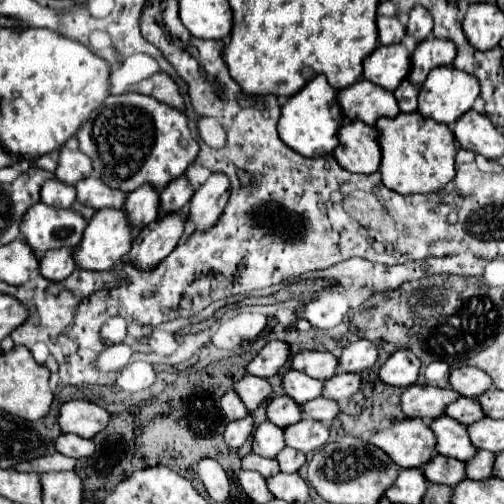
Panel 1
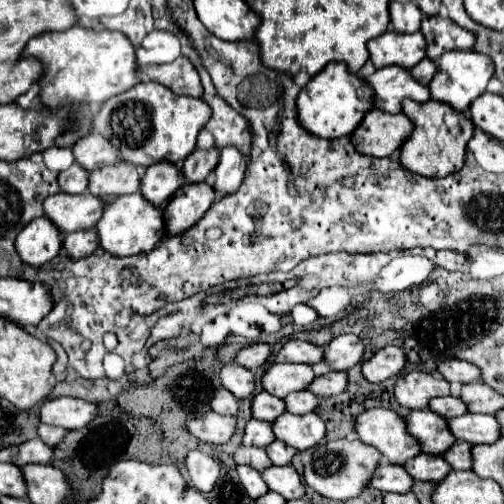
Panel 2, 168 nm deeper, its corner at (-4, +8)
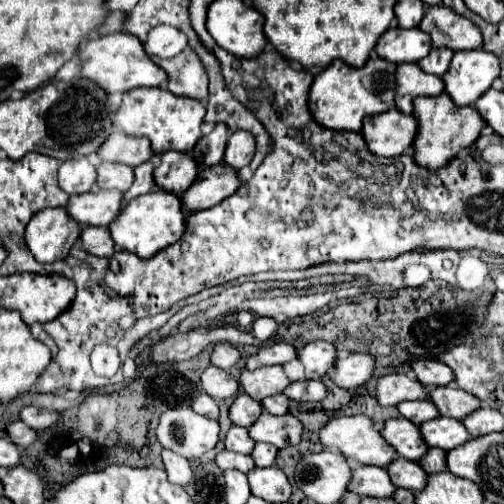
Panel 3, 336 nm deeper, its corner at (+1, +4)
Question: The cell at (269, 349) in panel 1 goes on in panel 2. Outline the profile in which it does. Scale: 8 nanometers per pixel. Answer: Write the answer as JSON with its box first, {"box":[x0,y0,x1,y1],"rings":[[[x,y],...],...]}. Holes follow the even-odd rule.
{"box":[235,344,271,370],"rings":[[[253,344],[253,346],[243,348],[237,354],[235,362],[249,368],[249,370],[253,370],[253,368],[263,366],[269,360],[269,356],[271,356],[271,344]]]}

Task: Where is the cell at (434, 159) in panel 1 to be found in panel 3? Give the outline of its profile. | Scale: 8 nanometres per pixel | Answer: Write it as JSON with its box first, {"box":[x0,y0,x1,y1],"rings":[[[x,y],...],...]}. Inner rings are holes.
{"box":[414,92,486,168],"rings":[[[442,92],[440,96],[416,98],[414,116],[420,120],[418,136],[414,140],[414,160],[426,168],[440,168],[448,160],[458,156],[464,148],[470,148],[480,136],[480,130],[486,126],[484,118],[476,112],[474,106],[456,108],[456,104],[452,104],[452,98],[446,92]]]}

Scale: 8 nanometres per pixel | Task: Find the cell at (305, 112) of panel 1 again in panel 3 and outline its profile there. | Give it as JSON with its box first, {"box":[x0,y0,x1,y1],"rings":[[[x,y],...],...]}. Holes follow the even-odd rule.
{"box":[310,54,396,132],"rings":[[[372,54],[372,58],[362,68],[352,68],[342,60],[334,60],[324,68],[310,88],[310,110],[318,124],[330,130],[350,130],[360,132],[362,120],[366,116],[382,114],[394,108],[396,94],[396,64]]]}

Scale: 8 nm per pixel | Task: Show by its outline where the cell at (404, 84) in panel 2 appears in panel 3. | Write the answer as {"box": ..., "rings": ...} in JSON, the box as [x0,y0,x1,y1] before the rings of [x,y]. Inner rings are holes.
{"box":[396,64,444,114],"rings":[[[400,64],[396,72],[396,106],[404,114],[412,114],[416,96],[438,96],[444,92],[444,80],[418,68],[418,64]]]}

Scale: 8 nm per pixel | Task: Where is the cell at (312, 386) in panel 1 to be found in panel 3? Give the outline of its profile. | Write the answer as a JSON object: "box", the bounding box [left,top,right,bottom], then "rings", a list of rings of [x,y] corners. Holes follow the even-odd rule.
{"box":[238,366,290,400],"rings":[[[268,366],[268,368],[256,368],[256,370],[244,368],[238,382],[240,382],[242,390],[248,396],[252,396],[254,400],[262,400],[266,396],[280,394],[290,384],[282,366]]]}

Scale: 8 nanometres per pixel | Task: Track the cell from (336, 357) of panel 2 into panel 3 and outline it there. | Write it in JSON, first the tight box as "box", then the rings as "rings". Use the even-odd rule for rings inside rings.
{"box":[298,340,336,378],"rings":[[[316,340],[308,342],[304,348],[298,350],[298,360],[304,364],[306,378],[320,378],[332,370],[336,360],[336,348],[330,342]]]}

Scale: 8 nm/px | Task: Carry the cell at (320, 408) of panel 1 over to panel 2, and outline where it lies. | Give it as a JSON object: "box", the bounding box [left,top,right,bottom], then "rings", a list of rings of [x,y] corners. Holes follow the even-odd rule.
{"box":[285,390,319,414],"rings":[[[301,390],[301,392],[293,392],[285,398],[285,404],[287,404],[287,410],[293,412],[293,414],[309,414],[309,412],[315,412],[317,404],[319,404],[319,396],[315,396],[313,392],[309,390]]]}

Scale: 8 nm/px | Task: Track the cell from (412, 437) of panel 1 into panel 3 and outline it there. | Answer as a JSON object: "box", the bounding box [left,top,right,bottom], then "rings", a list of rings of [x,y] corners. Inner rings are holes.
{"box":[318,416,396,466],"rings":[[[368,416],[332,418],[318,434],[326,450],[338,450],[348,462],[388,466],[396,452],[382,440]]]}

